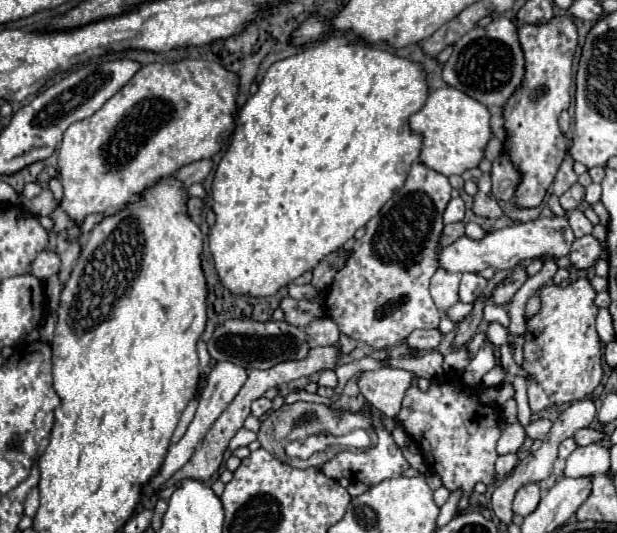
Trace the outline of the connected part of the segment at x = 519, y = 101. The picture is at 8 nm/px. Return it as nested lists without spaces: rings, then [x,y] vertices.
[[[555,16],[547,24],[519,26],[519,42],[525,52],[525,76],[503,110],[507,130],[505,152],[521,174],[513,196],[515,206],[535,208],[543,202],[565,156],[565,136],[557,126],[557,118],[569,108],[571,100],[571,62],[577,48],[577,28],[569,16]]]

